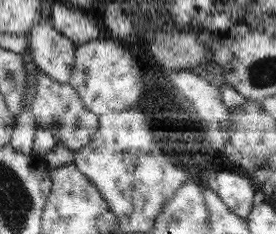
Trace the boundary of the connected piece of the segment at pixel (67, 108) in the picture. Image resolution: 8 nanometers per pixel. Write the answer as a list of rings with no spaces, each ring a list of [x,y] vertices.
[[[38,70],[37,91],[29,108],[31,116],[35,118],[38,129],[52,131],[57,138],[58,145],[65,146],[72,151],[78,151],[87,146],[97,133],[98,115],[83,105],[78,92],[71,84],[59,84],[51,80],[42,70]]]

